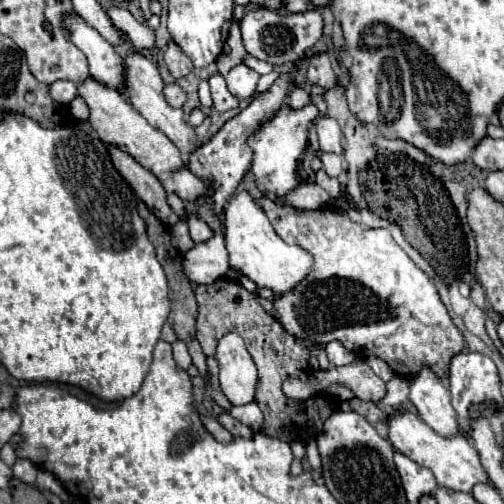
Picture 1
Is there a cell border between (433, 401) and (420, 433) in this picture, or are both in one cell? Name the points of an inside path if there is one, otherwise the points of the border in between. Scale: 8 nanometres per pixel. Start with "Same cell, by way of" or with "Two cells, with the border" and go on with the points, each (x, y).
Two cells, with the border (417, 414), (437, 435), (451, 438), (462, 434)

